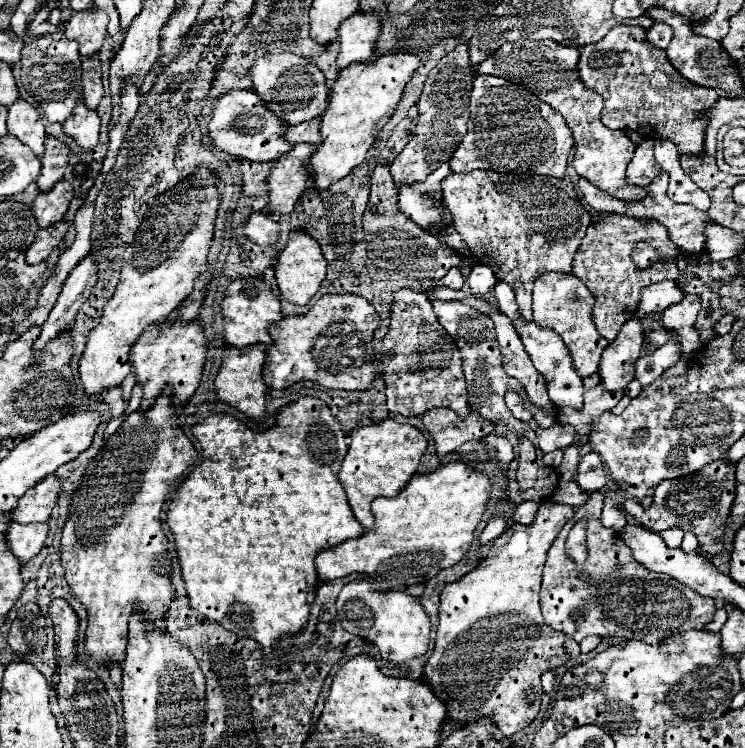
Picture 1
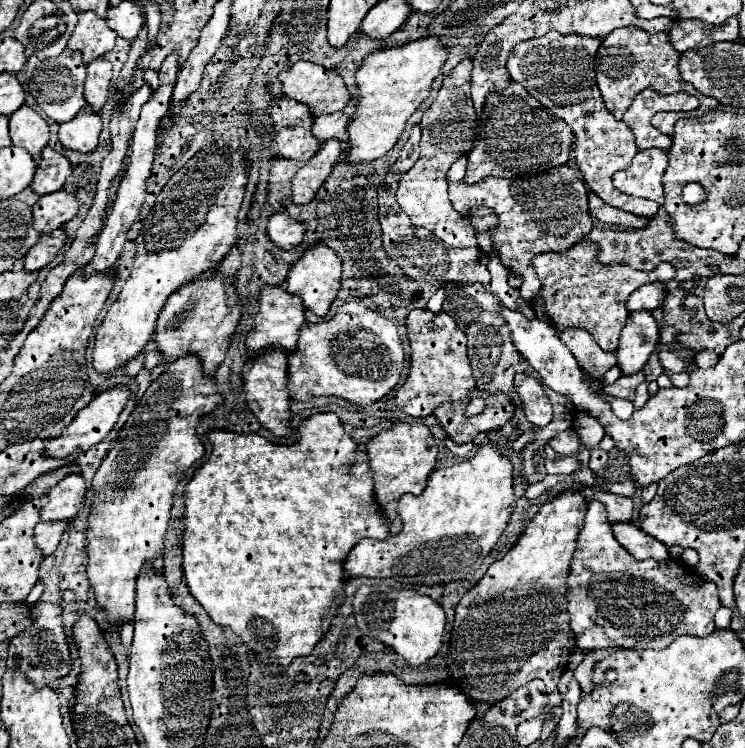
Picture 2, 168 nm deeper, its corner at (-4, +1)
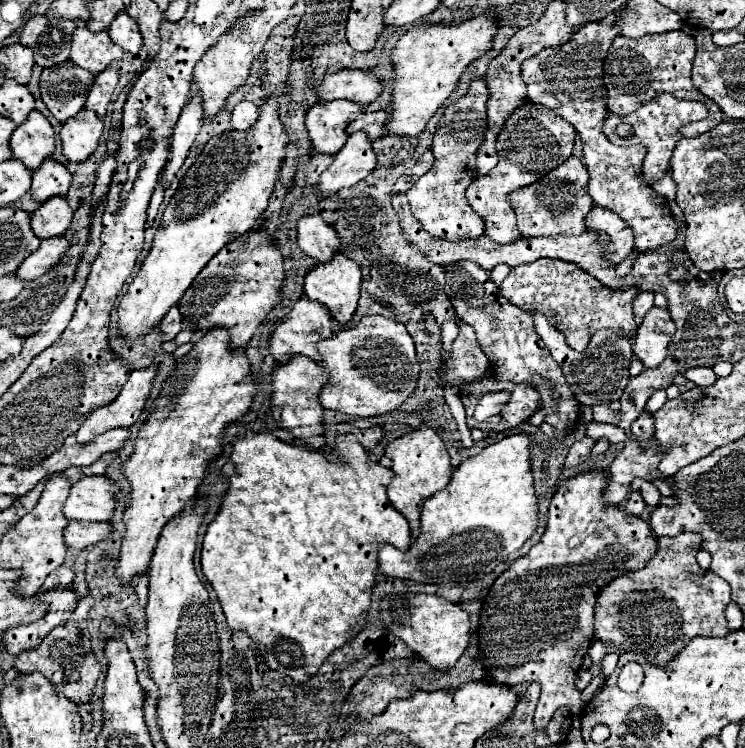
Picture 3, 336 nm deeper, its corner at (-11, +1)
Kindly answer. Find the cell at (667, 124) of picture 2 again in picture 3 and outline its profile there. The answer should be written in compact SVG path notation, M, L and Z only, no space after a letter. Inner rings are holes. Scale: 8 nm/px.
M670 31L670 33L654 33L654 35L644 35L640 39L628 39L624 35L618 35L608 49L608 57L604 59L604 85L608 91L608 111L620 117L626 117L634 113L644 101L654 99L658 93L672 93L678 99L692 99L692 101L702 101L708 105L708 117L704 121L688 123L680 131L684 137L700 135L702 131L710 131L716 127L722 119L724 113L712 99L708 99L704 93L696 91L696 87L690 81L690 65L696 53L694 37L682 31Z

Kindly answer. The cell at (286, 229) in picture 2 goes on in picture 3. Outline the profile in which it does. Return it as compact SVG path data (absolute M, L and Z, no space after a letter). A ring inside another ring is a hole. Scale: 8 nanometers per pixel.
M308 215L298 221L296 243L306 255L322 263L340 249L340 239L336 231L326 225L320 215Z

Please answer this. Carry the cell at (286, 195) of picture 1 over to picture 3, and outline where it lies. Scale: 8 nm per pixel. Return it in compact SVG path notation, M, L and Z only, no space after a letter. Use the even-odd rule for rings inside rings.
M360 131L352 133L344 147L336 153L334 163L320 175L320 193L330 197L338 189L348 187L348 183L358 183L376 167L376 155L372 143Z

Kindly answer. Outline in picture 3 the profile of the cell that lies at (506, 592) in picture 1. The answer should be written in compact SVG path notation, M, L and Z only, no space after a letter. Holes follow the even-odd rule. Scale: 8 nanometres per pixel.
M590 471L590 473L580 473L572 479L568 479L562 487L558 487L558 491L554 493L552 497L552 503L550 503L550 511L548 511L548 523L546 523L546 529L540 537L540 541L520 559L516 559L512 563L512 567L508 567L496 581L494 585L490 587L486 599L482 601L482 609L480 609L480 627L478 627L478 643L480 643L480 661L486 669L486 681L490 683L496 683L496 685L502 685L502 687L516 687L516 685L522 685L522 683L540 683L541 694L534 713L534 725L536 729L546 729L550 721L550 717L554 715L554 711L559 707L567 707L572 715L579 716L584 709L584 703L580 699L580 691L574 687L574 677L582 665L582 659L592 643L592 611L594 611L594 601L596 601L596 595L600 591L600 587L604 587L608 581L612 581L612 577L616 575L622 575L624 571L634 571L634 569L642 569L658 551L658 541L650 529L650 525L636 517L636 515L630 515L618 507L608 507L604 501L602 501L602 491L604 491L604 473L602 471Z

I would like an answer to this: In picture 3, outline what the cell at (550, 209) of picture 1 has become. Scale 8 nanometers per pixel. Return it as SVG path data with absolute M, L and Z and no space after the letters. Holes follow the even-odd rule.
M574 155L530 187L512 191L508 195L508 201L516 213L518 231L524 239L578 235L586 229L584 219L594 205L592 197L588 195L588 171Z

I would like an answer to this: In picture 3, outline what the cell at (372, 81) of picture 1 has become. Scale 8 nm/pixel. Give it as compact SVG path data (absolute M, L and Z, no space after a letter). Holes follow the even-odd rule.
M496 13L480 15L474 19L468 19L460 25L416 25L416 29L406 31L398 39L396 47L390 51L390 63L394 67L394 79L392 79L392 101L390 101L392 111L390 111L390 119L384 123L386 133L396 135L396 137L420 135L424 131L428 119L436 113L436 109L454 91L458 77L462 75L464 67L492 47L494 33L496 33Z

